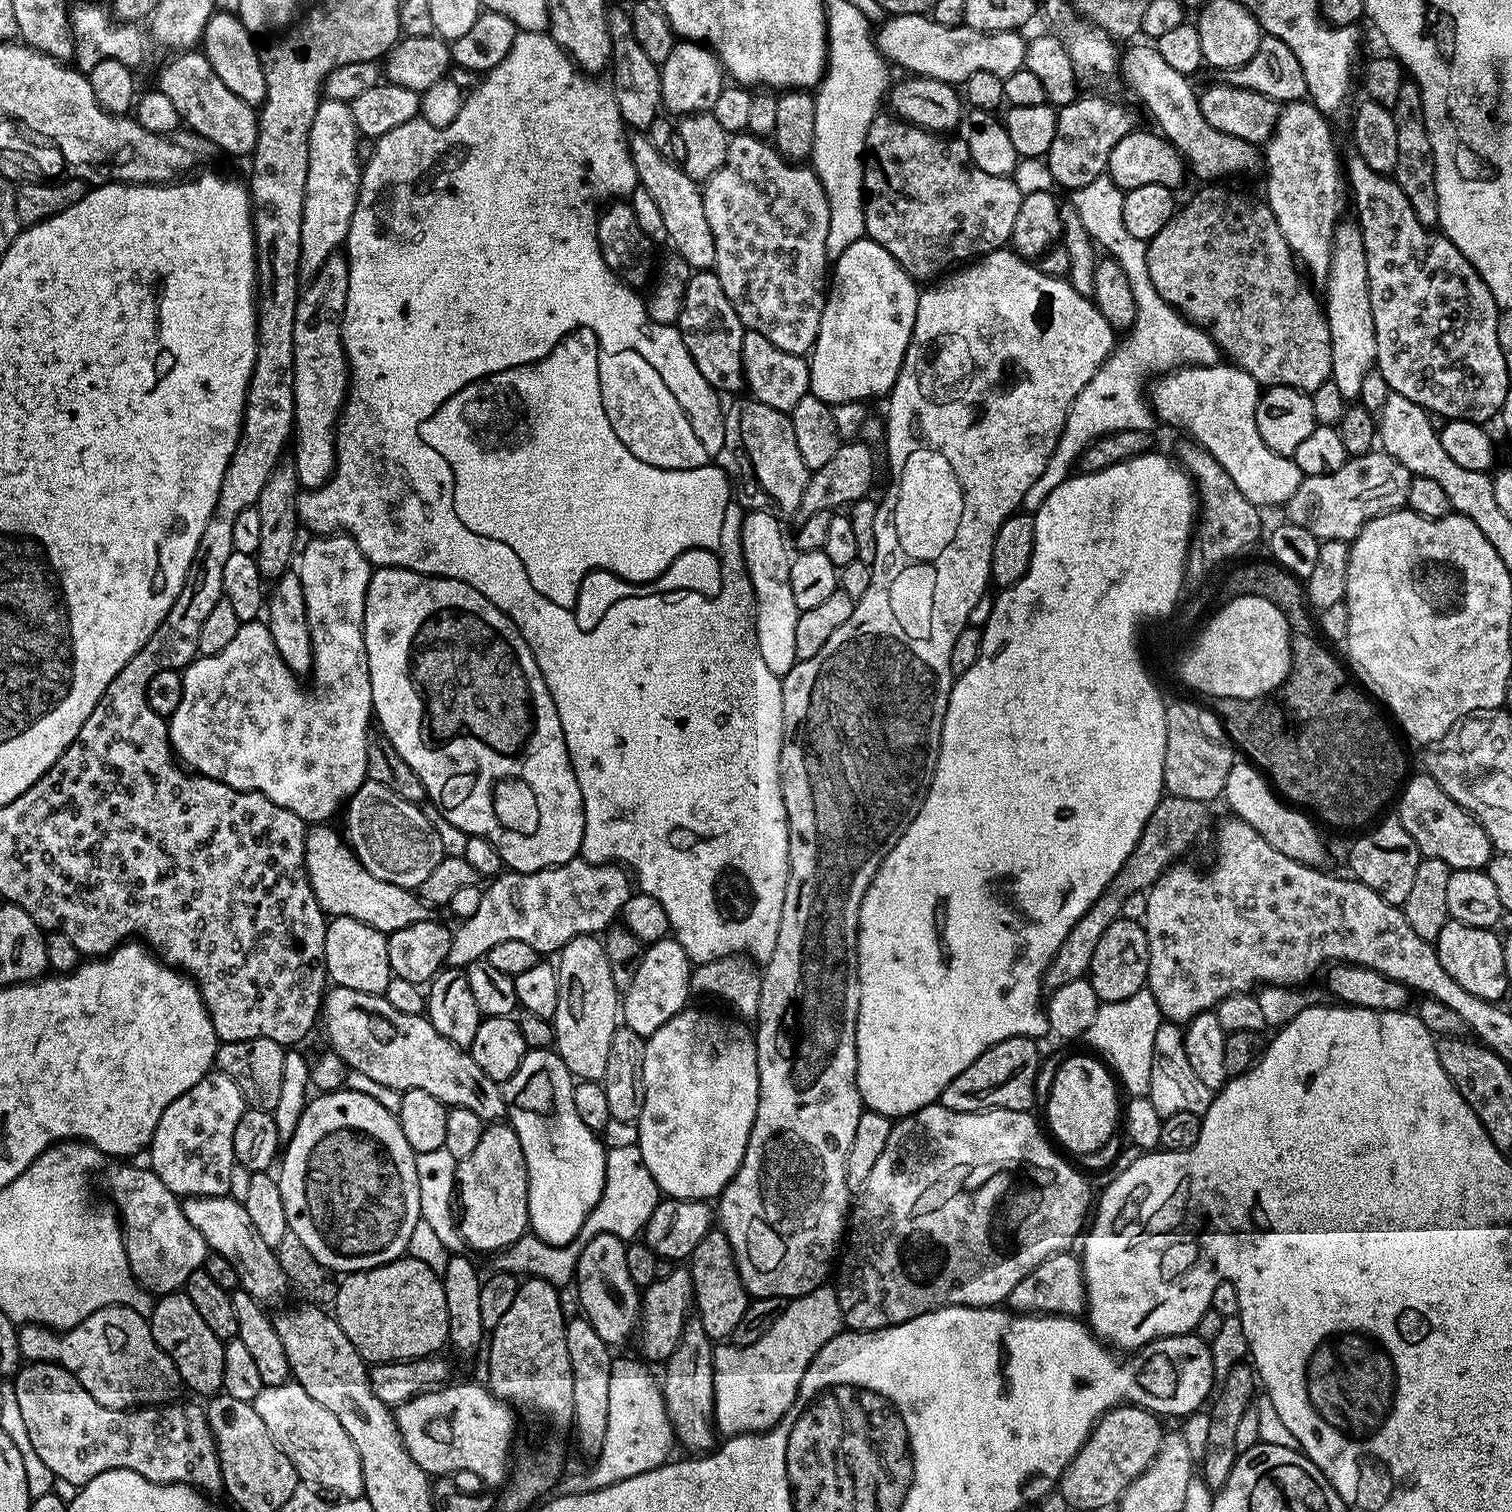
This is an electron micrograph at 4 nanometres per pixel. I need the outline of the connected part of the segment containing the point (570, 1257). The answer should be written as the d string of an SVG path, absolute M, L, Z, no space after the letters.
M639 1143L630 1146L609 1148L604 1153L606 1174L604 1175L604 1193L599 1202L590 1210L582 1230L566 1246L550 1246L542 1242L542 1238L526 1234L518 1238L504 1251L495 1253L491 1257L496 1272L509 1272L517 1278L537 1276L550 1282L557 1290L573 1283L576 1274L576 1263L580 1252L592 1238L598 1234L614 1234L618 1239L632 1242L643 1233L650 1222L656 1207L660 1205L662 1193L660 1187L654 1182L654 1174L646 1170L646 1162L642 1162L642 1150Z

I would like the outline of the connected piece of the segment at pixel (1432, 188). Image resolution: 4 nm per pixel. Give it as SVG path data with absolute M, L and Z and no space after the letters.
M1406 82L1402 86L1402 94L1398 94L1394 115L1398 128L1398 162L1394 173L1396 185L1402 190L1402 194L1406 194L1406 202L1410 202L1410 210L1414 212L1414 218L1420 225L1429 230L1435 229L1438 224L1438 194L1434 158L1418 85Z

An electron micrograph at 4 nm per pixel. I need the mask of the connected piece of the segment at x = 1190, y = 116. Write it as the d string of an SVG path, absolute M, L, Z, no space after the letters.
M1132 42L1123 49L1118 60L1118 76L1132 87L1137 98L1144 103L1146 111L1157 124L1159 135L1174 145L1184 157L1187 167L1200 182L1216 182L1219 176L1240 176L1243 172L1252 172L1262 164L1262 152L1257 145L1242 142L1222 130L1214 130L1206 118L1202 118L1197 89L1192 89L1189 77L1178 74L1170 67L1162 54L1151 43Z

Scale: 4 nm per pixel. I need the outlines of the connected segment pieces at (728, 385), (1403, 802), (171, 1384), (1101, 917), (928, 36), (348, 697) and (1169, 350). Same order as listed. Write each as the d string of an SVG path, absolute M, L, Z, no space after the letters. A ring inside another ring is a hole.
M698 270L691 273L676 325L695 365L713 389L725 394L745 387L741 350L746 329L730 305L730 300L726 298L715 271Z
M1419 775L1413 780L1411 777L1399 793L1398 819L1402 826L1406 826L1406 834L1414 838L1421 857L1438 858L1453 870L1487 869L1494 849L1484 827L1465 808L1458 806L1458 802L1454 802L1454 798L1450 798L1432 776Z
M103 1308L63 1334L53 1334L41 1324L25 1324L18 1331L18 1346L25 1361L61 1364L102 1406L125 1410L159 1406L175 1401L182 1392L178 1370L154 1342L151 1323L129 1308Z
M1167 794L1161 795L1160 801L1153 804L1152 813L1142 830L1142 834L1137 836L1134 850L1128 854L1122 870L1114 876L1108 889L1098 897L1078 918L1074 930L1070 930L1068 940L1062 942L1056 957L1050 962L1050 966L1044 972L1043 987L1051 990L1058 986L1066 986L1066 982L1085 979L1090 958L1094 958L1094 946L1098 946L1098 938L1102 938L1102 930L1110 926L1120 916L1122 902L1130 898L1130 894L1143 892L1151 888L1165 870L1177 863L1196 844L1196 839L1208 828L1208 808L1209 805L1202 800L1194 798L1178 798Z
M928 14L889 15L874 32L878 50L889 65L896 67L897 64L913 77L924 76L953 86L963 85L978 70L998 74L1003 80L1010 78L1014 70L1024 67L1028 46L1025 37L1020 35L1019 31L979 32L965 23L942 26L942 22L934 22Z
M320 534L312 538L302 552L303 548L298 556L298 575L302 594L306 594L306 614L312 639L312 689L307 692L286 662L282 662L267 623L244 622L238 634L234 634L233 640L218 650L218 654L197 655L183 669L182 700L167 721L172 751L191 771L234 790L261 792L270 798L270 802L298 814L298 818L315 826L331 821L331 816L336 811L339 813L368 779L368 723L373 723L374 713L366 658L364 611L366 590L374 568L362 550L358 550L358 542L354 542L352 536Z
M1103 175L1100 176L1100 184L1096 184L1096 188L1088 188L1088 192L1100 192L1100 188L1104 188L1104 192L1100 192L1100 238L1096 244L1098 245L1102 240L1116 240L1116 252L1111 257L1125 271L1132 284L1136 320L1127 335L1123 337L1125 340L1115 345L1106 362L1102 362L1102 366L1094 374L1094 378L1086 382L1082 394L1074 398L1064 429L1058 438L1058 446L1046 470L1042 470L1042 478L1038 478L1038 482L1034 482L1030 490L1026 490L1023 507L1028 510L1040 508L1050 494L1050 490L1054 490L1062 481L1068 479L1070 473L1077 467L1086 446L1099 436L1118 430L1153 431L1154 420L1149 415L1150 404L1146 399L1144 376L1152 378L1157 374L1167 374L1185 366L1205 368L1219 364L1222 360L1220 348L1212 341L1210 334L1203 328L1189 323L1173 304L1168 304L1166 298L1162 298L1162 294L1154 290L1154 282L1150 282L1150 272L1146 270L1148 241L1134 238L1134 234L1126 230L1126 225L1122 223L1124 193L1112 192L1115 185L1114 182L1104 184ZM1104 208L1108 208L1108 220L1104 220ZM1120 240L1124 240L1124 244L1120 244ZM1135 348L1140 351L1140 356L1132 352Z

